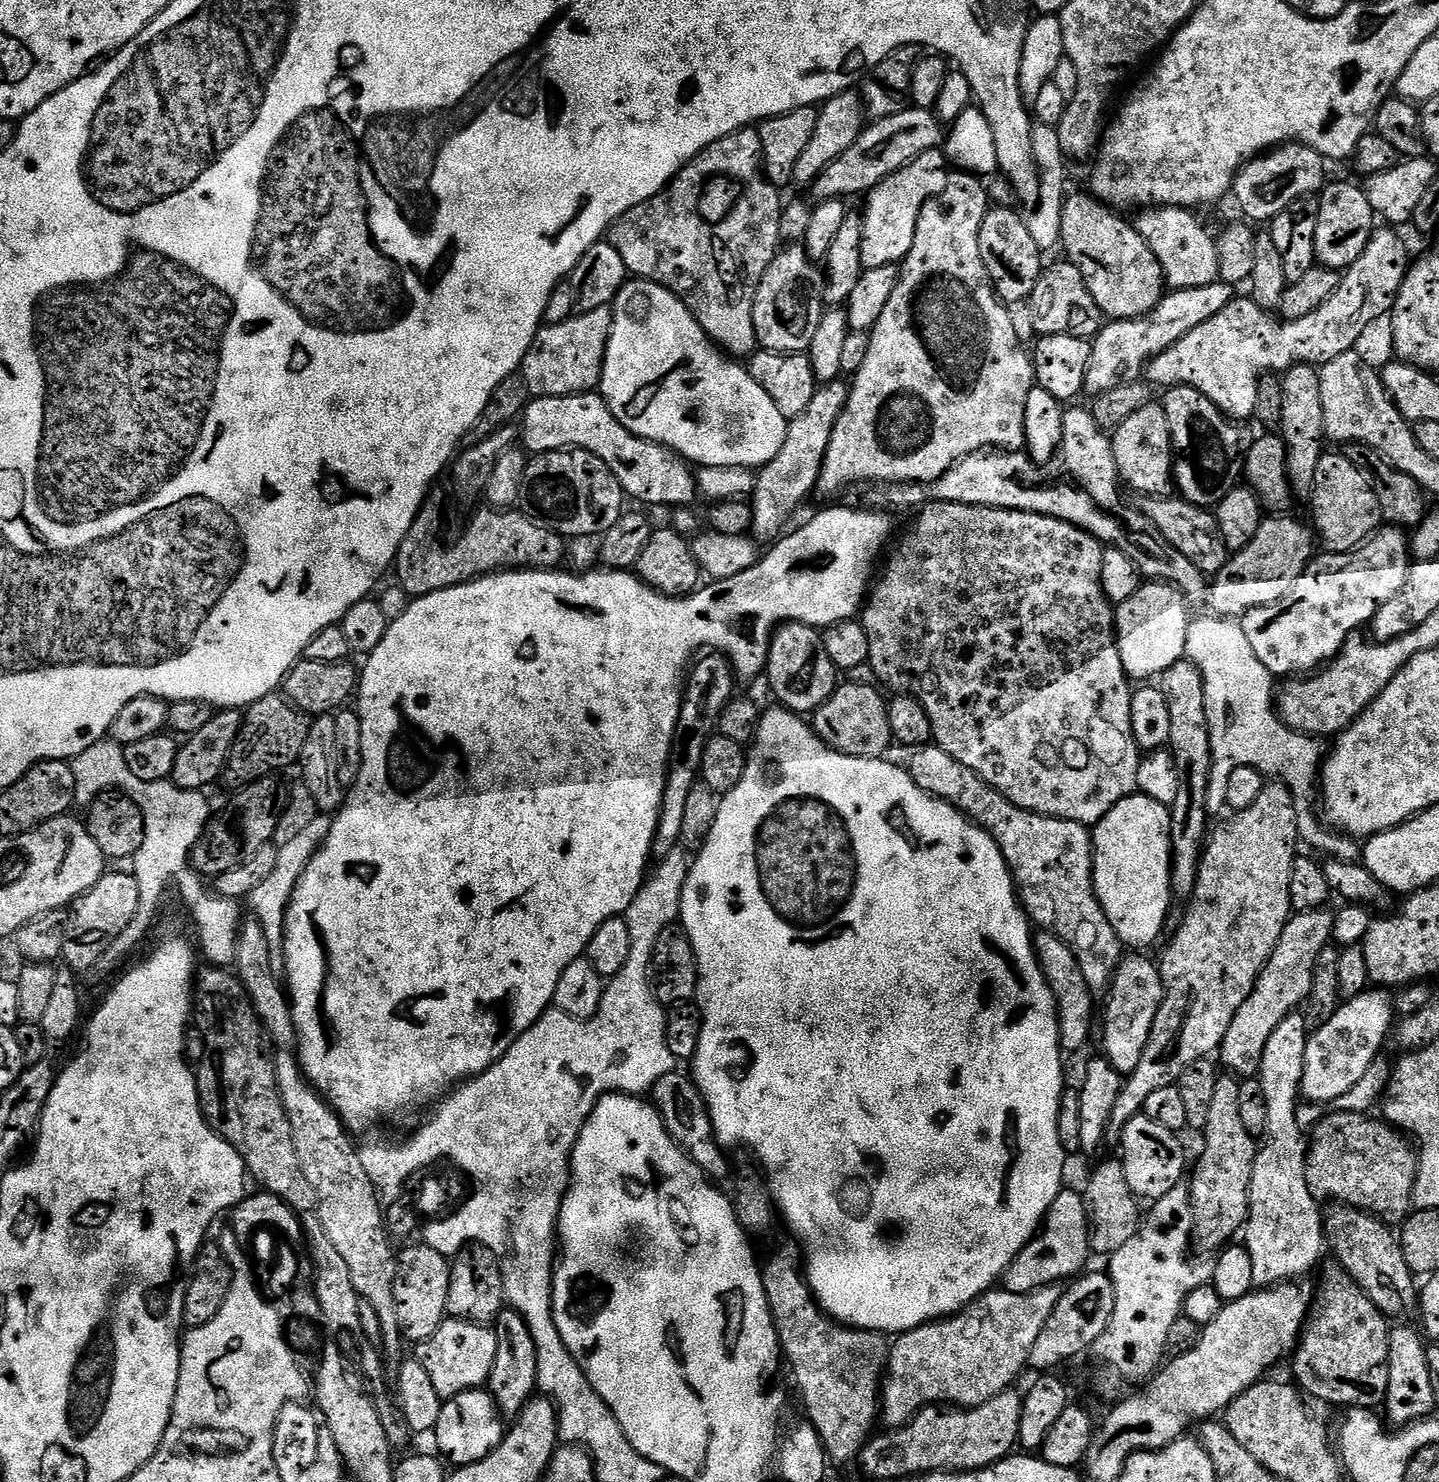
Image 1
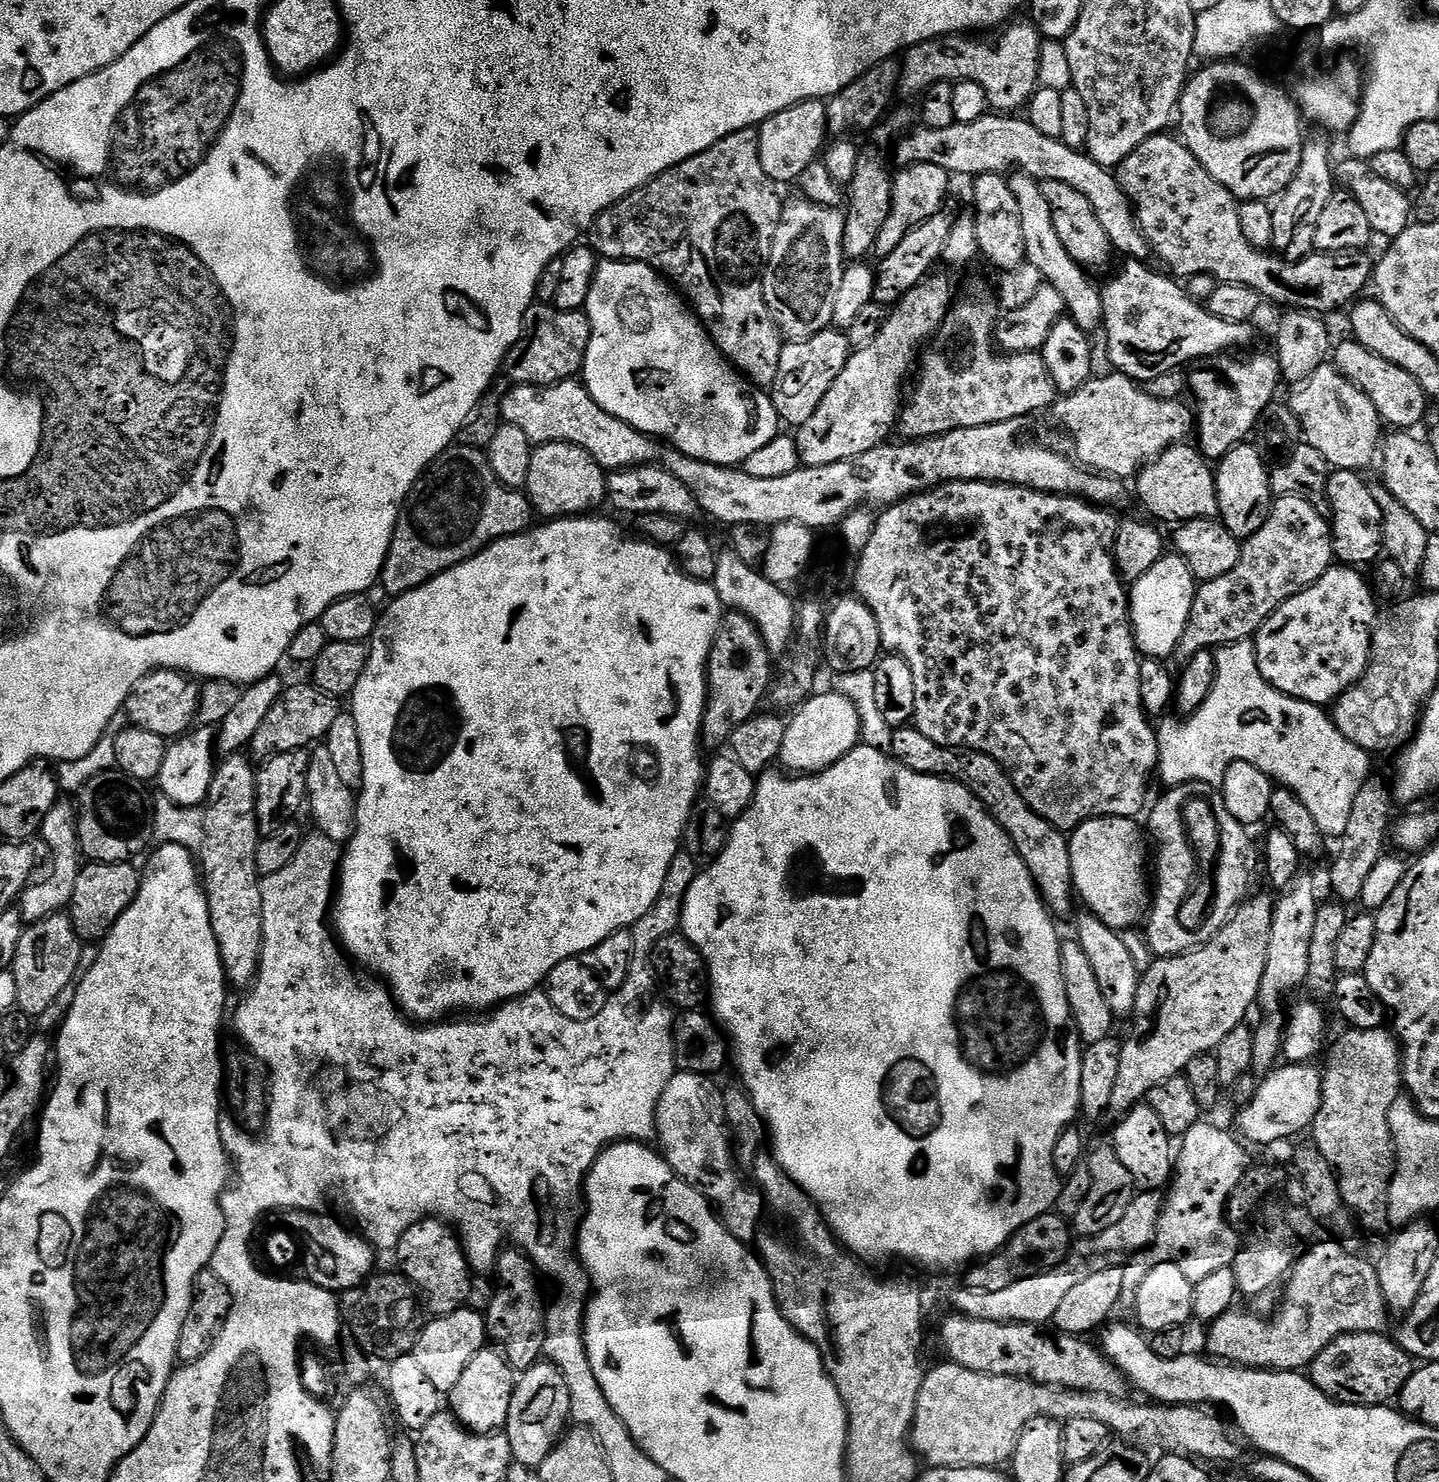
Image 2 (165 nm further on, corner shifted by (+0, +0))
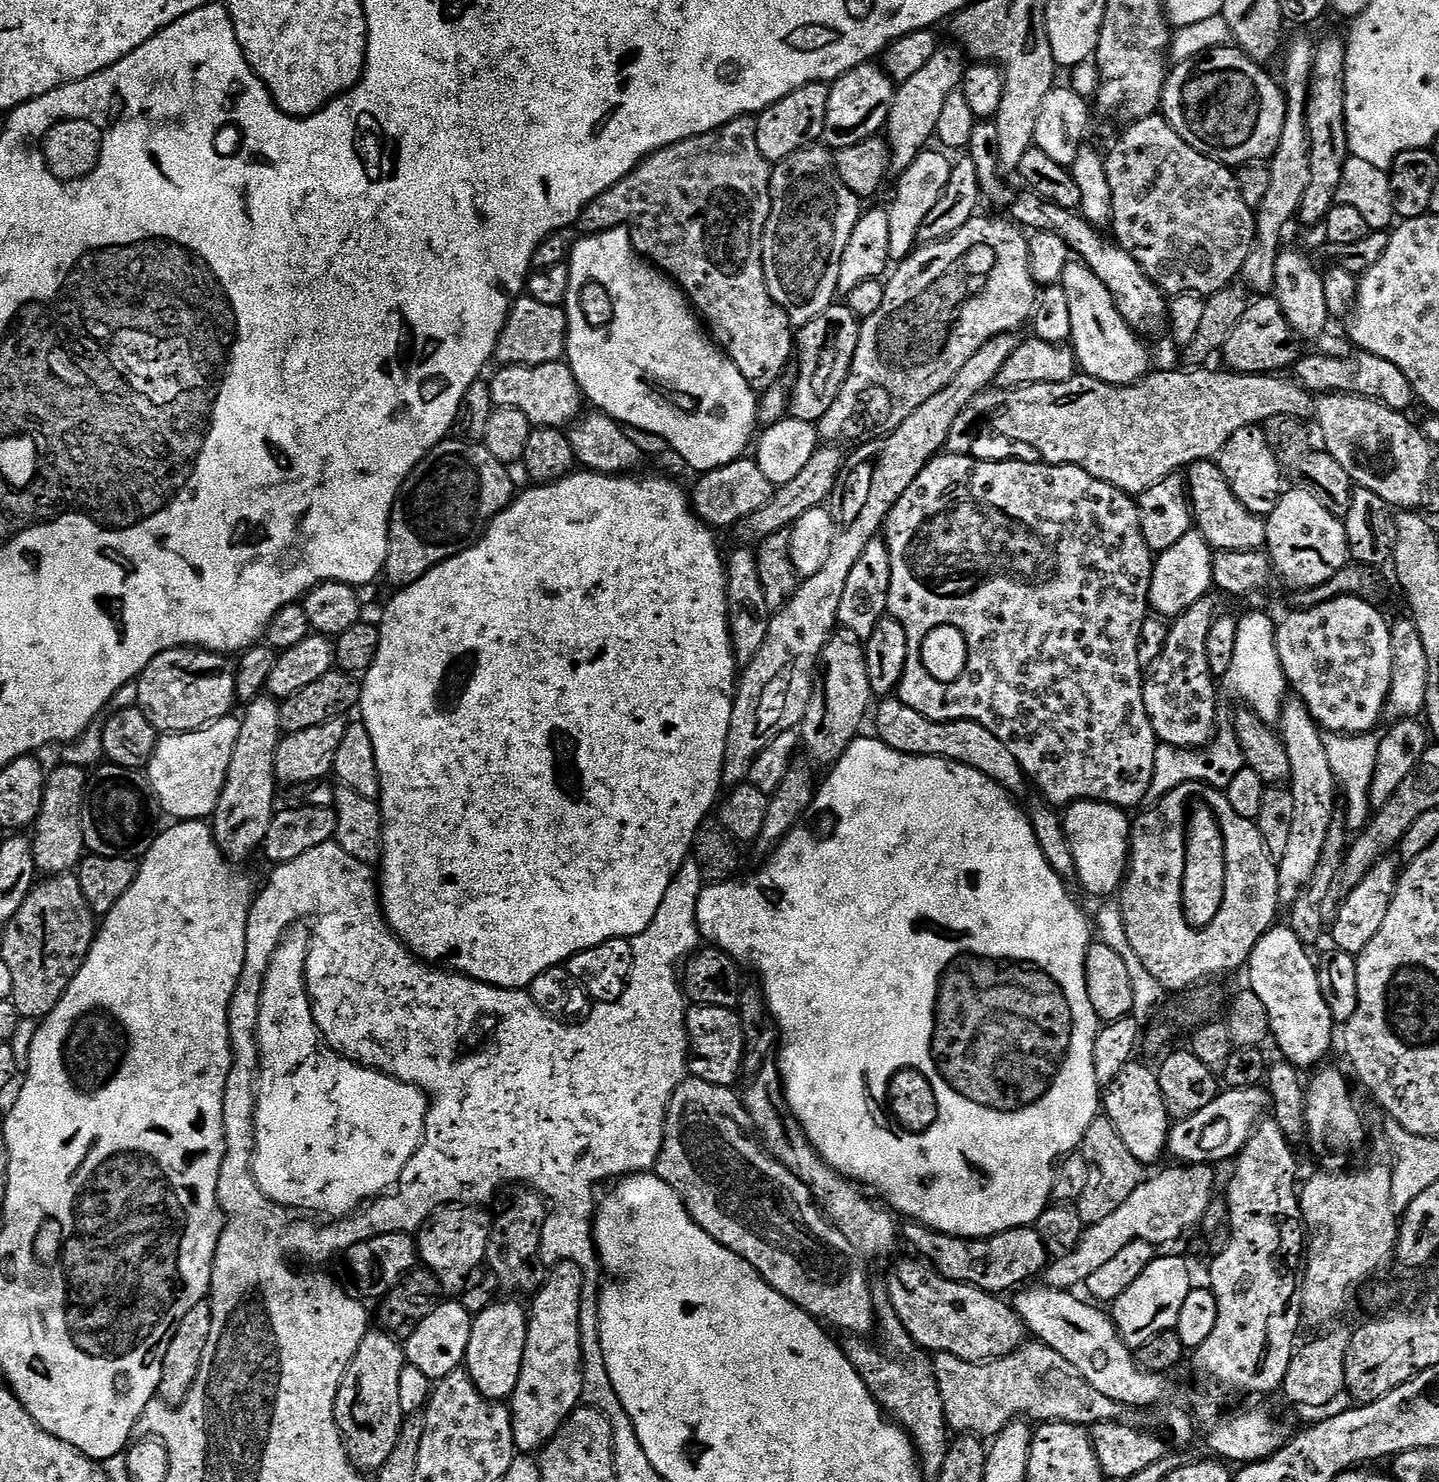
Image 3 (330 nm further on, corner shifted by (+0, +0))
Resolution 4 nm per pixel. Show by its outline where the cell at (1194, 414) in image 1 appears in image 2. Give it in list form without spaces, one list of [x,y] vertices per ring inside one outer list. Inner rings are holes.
[[[1271,351],[1260,352],[1257,356],[1236,356],[1240,354],[1221,354],[1205,356],[1203,360],[1195,361],[1187,369],[1188,388],[1190,396],[1196,399],[1194,403],[1195,427],[1194,436],[1200,439],[1198,447],[1209,461],[1218,462],[1230,449],[1245,443],[1248,436],[1257,431],[1260,415],[1267,410],[1269,403],[1277,399],[1276,387],[1282,384],[1280,367]]]

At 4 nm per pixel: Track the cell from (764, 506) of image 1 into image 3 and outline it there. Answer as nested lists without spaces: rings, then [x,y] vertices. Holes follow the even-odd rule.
[[[977,214],[972,217],[970,222],[966,222],[966,226],[962,226],[962,230],[950,234],[950,238],[917,247],[908,257],[895,265],[896,273],[894,273],[894,268],[884,284],[882,306],[878,306],[876,313],[863,317],[858,338],[858,350],[854,350],[854,362],[852,369],[848,371],[846,382],[842,386],[838,398],[834,398],[834,406],[830,406],[830,410],[826,410],[826,414],[822,414],[822,418],[818,421],[821,441],[856,440],[855,442],[864,442],[869,438],[876,438],[872,436],[883,438],[889,432],[898,430],[898,426],[902,426],[902,422],[906,422],[906,418],[910,418],[910,414],[914,414],[914,410],[918,410],[918,406],[922,406],[922,402],[926,402],[926,398],[934,398],[934,394],[938,394],[938,390],[946,387],[954,378],[954,374],[958,374],[958,370],[962,370],[962,366],[966,366],[966,362],[970,362],[970,358],[974,358],[974,354],[978,354],[978,350],[982,350],[982,346],[986,346],[988,340],[1007,332],[1015,333],[1019,324],[1027,325],[1029,323],[1032,309],[1036,306],[1038,286],[1034,282],[1030,270],[1028,236],[1015,223],[1005,220],[987,220],[983,214]]]

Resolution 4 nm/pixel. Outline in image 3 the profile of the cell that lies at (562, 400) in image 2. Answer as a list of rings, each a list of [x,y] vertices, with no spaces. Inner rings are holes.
[[[567,363],[539,364],[533,368],[509,364],[499,370],[501,372],[488,384],[488,396],[496,408],[520,410],[536,428],[564,430],[581,415],[582,393]]]

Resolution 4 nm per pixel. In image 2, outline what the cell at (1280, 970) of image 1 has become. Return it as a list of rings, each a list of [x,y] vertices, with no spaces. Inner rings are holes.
[[[1370,778],[1358,790],[1358,798],[1354,798],[1354,806],[1350,810],[1350,819],[1346,825],[1346,834],[1339,837],[1340,853],[1336,856],[1336,861],[1332,864],[1332,873],[1328,880],[1332,883],[1332,892],[1337,901],[1353,902],[1359,901],[1362,894],[1362,885],[1366,882],[1366,877],[1374,871],[1374,866],[1386,855],[1384,843],[1389,843],[1390,829],[1394,824],[1392,816],[1392,804],[1394,805],[1394,792],[1382,781]]]

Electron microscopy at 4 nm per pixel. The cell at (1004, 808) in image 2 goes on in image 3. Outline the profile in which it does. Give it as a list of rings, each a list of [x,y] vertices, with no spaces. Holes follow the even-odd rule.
[[[884,698],[875,705],[876,732],[875,739],[881,740],[890,750],[898,750],[907,756],[933,756],[943,760],[952,760],[956,764],[965,764],[999,784],[1005,792],[1017,794],[1026,788],[1026,777],[1018,758],[1010,754],[1010,749],[997,738],[990,734],[986,726],[969,720],[955,720],[954,722],[934,722],[927,720],[918,710],[910,710],[898,698]]]

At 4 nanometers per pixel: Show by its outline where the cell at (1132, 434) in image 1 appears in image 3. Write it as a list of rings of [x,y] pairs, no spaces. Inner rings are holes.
[[[1215,459],[1196,460],[1186,469],[1186,495],[1192,509],[1195,531],[1216,552],[1226,550],[1250,550],[1259,552],[1266,545],[1266,523],[1234,498],[1234,490],[1226,482],[1219,463]]]

